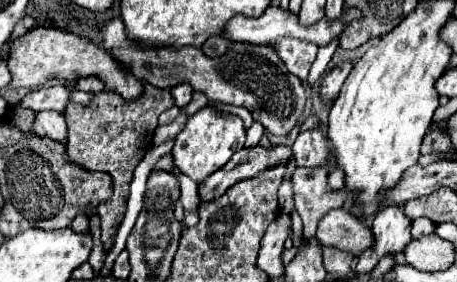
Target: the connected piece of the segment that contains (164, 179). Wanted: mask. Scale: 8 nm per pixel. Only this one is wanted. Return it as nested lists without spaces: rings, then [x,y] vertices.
[[[151,172],[149,180],[147,180],[147,190],[157,188],[157,186],[167,186],[167,188],[171,190],[173,202],[179,198],[179,190],[177,190],[179,180],[177,180],[173,174],[169,174],[169,172]]]

